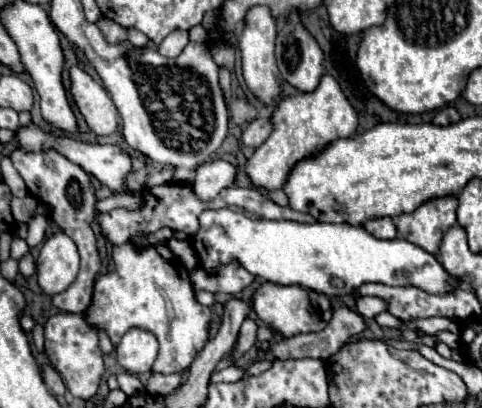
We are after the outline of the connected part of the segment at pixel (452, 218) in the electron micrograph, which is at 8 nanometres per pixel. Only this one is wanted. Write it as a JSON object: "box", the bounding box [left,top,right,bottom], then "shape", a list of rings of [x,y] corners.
{"box":[398,196,456,254],"shape":[[[440,196],[426,200],[414,212],[398,216],[398,238],[414,242],[430,254],[438,254],[438,246],[444,232],[456,224],[456,208],[456,196]]]}

